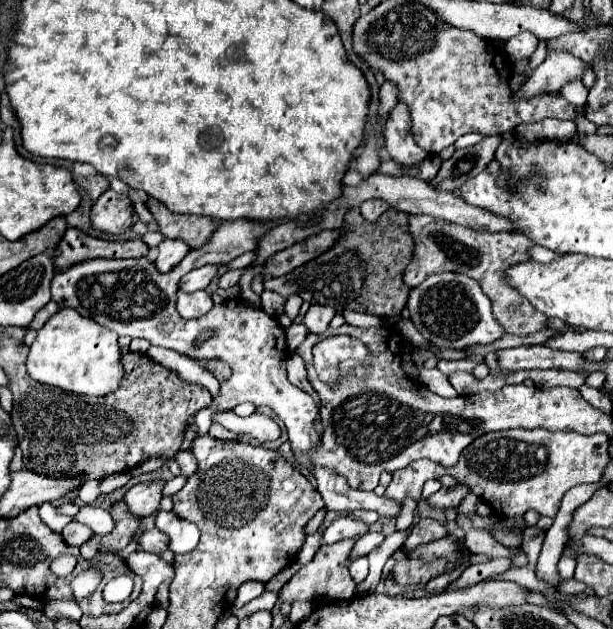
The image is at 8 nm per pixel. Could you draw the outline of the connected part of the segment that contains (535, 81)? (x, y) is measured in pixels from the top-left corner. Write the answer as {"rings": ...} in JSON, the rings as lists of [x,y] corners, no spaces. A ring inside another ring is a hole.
{"rings":[[[565,51],[547,53],[545,61],[533,71],[533,75],[525,81],[525,85],[517,91],[517,95],[529,99],[541,93],[557,93],[565,83],[581,79],[589,67],[591,67],[589,63],[573,57],[571,53]]]}

